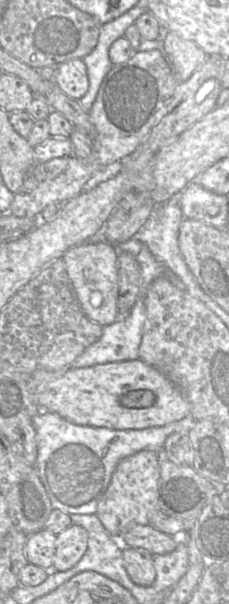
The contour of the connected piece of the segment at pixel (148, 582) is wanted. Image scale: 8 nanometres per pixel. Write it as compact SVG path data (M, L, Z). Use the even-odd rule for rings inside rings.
M124 547L124 567L131 581L139 586L150 587L156 579L153 555L141 548Z

